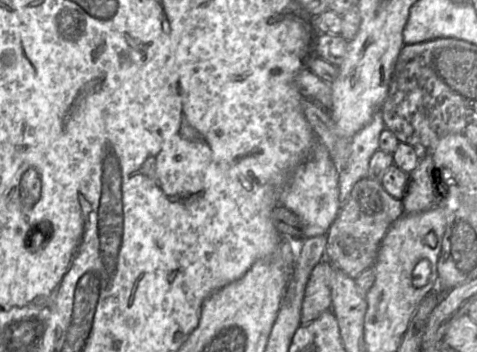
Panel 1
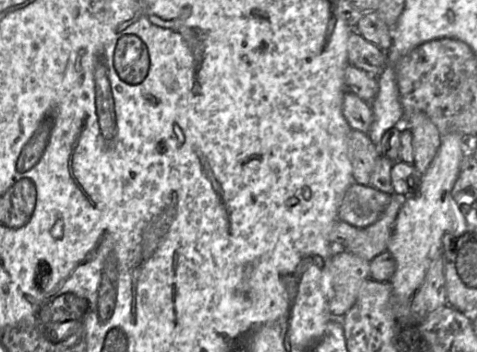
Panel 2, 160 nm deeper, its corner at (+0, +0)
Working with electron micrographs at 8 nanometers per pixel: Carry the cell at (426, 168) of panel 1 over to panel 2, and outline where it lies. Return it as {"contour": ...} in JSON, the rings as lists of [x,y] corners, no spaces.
{"contour":[[[424,113],[413,115],[406,125],[411,129],[413,135],[413,165],[422,176],[441,145],[441,135],[434,123]]]}

